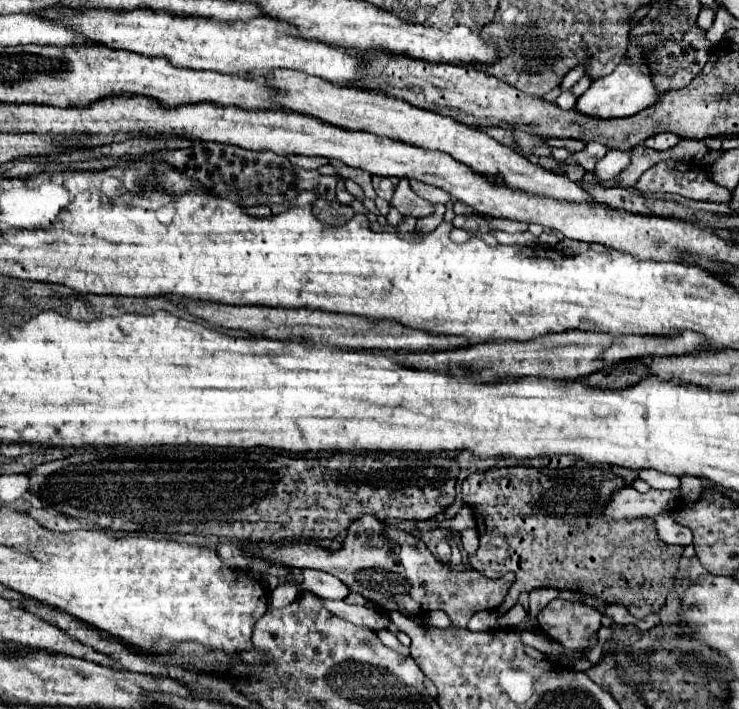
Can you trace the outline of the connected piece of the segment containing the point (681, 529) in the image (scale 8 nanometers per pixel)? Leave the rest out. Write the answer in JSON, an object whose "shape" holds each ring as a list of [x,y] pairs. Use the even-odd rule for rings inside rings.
{"shape":[[[663,512],[659,516],[653,518],[655,526],[657,526],[657,536],[665,542],[665,544],[679,544],[679,546],[687,546],[691,544],[691,530],[685,526],[679,526],[675,522],[675,516],[669,512]]]}

